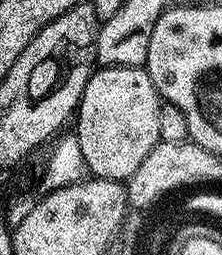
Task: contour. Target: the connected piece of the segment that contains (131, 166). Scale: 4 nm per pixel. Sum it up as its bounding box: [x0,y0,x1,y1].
[74,67,162,183]

